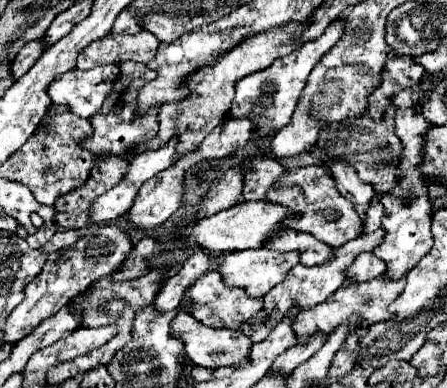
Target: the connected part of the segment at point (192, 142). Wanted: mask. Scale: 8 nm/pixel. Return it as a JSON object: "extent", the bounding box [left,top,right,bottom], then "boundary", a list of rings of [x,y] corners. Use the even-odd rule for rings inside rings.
{"extent":[142,23,310,157],"boundary":[[[288,23],[288,25],[280,25],[276,29],[258,33],[254,37],[248,37],[246,41],[236,45],[228,53],[228,57],[222,57],[222,61],[218,61],[218,65],[214,65],[210,69],[202,69],[202,73],[194,73],[194,77],[190,77],[190,95],[174,105],[162,105],[162,109],[158,111],[160,131],[150,143],[142,145],[142,149],[156,149],[158,145],[162,145],[162,141],[168,141],[170,137],[174,137],[174,133],[182,133],[182,149],[178,149],[180,157],[184,157],[186,153],[196,149],[200,145],[200,141],[206,137],[206,133],[210,133],[218,125],[218,121],[222,121],[222,117],[228,113],[230,103],[234,99],[234,85],[242,77],[262,71],[266,67],[270,67],[274,59],[284,57],[286,53],[292,53],[294,49],[298,49],[300,47],[298,39],[302,37],[302,33],[308,27],[310,27],[310,23]]]}

